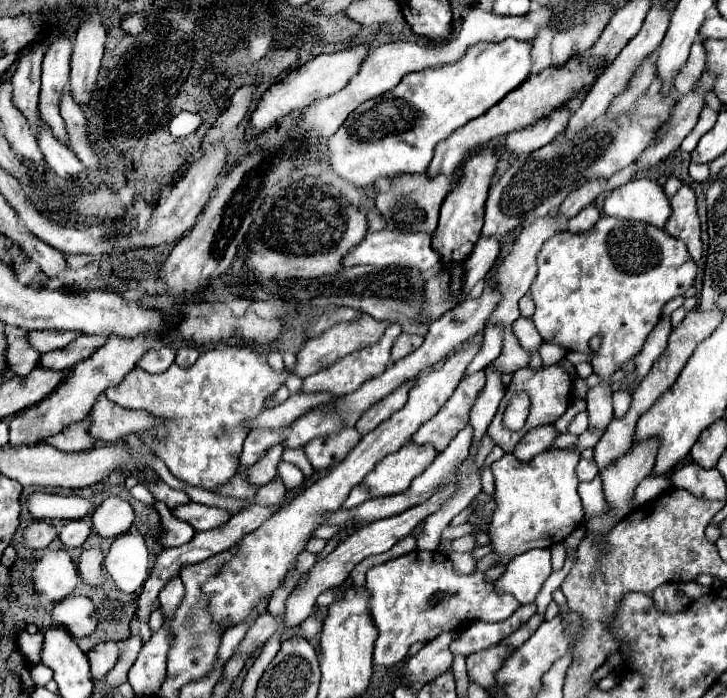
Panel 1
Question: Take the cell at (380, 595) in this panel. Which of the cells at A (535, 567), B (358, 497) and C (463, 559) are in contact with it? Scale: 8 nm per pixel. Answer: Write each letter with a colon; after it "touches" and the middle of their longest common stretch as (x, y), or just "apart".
A: touches (506, 592)
B: apart
C: touches (455, 569)

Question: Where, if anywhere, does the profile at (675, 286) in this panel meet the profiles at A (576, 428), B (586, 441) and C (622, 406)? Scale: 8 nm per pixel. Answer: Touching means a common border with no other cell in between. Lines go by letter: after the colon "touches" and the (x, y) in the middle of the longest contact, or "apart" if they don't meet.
A: touches (588, 419)
B: touches (596, 427)
C: touches (612, 405)

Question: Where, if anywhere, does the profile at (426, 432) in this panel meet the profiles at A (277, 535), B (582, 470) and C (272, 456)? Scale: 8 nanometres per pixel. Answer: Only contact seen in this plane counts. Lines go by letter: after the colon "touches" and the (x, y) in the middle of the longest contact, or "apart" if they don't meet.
A: touches (438, 410)
B: apart
C: apart

